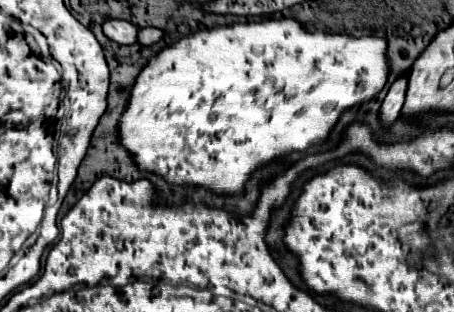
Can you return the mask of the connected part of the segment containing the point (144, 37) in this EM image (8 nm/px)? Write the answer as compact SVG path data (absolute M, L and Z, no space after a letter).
M154 27L152 29L140 29L140 33L138 33L138 43L140 45L152 45L160 39L162 39L162 31L154 29Z

